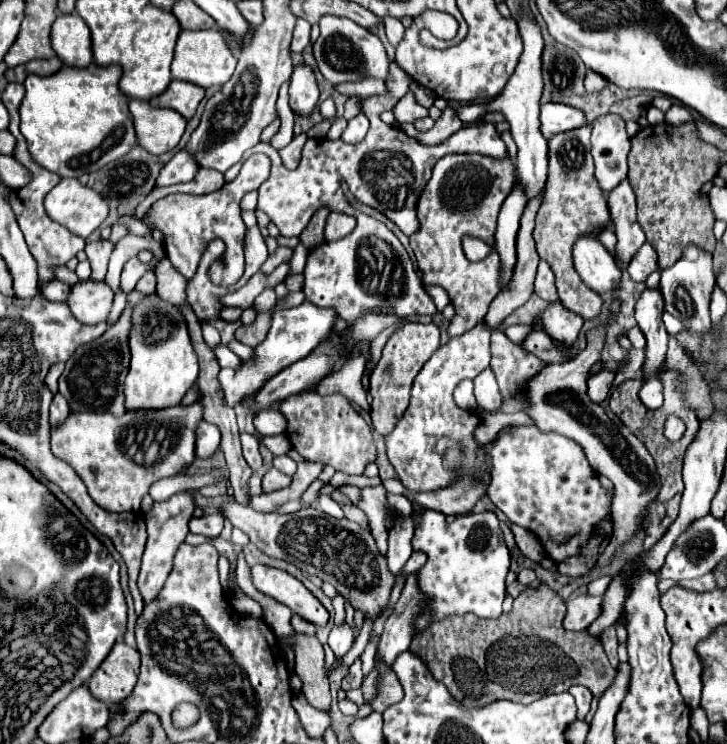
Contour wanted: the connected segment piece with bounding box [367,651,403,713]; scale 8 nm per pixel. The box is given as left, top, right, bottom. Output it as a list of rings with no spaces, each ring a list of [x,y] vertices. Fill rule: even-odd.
[[[379,651],[375,653],[375,667],[379,671],[377,675],[377,685],[375,685],[375,695],[371,701],[367,701],[371,705],[373,711],[379,711],[383,713],[387,705],[391,703],[397,703],[399,699],[403,699],[403,689],[401,689],[401,683],[399,679],[395,677],[393,669],[389,669],[385,665],[385,661],[381,659]]]

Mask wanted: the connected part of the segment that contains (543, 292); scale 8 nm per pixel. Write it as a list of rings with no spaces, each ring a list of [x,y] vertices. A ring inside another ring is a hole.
[[[547,261],[539,263],[539,271],[537,271],[537,279],[535,279],[535,293],[545,301],[559,299],[557,289],[555,289],[555,275]]]

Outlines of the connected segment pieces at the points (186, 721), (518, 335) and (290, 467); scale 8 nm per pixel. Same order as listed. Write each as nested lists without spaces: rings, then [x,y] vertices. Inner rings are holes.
[[[181,703],[173,715],[173,723],[179,725],[179,727],[185,727],[185,725],[191,725],[197,717],[197,711],[191,703]]]
[[[511,325],[505,335],[513,341],[513,343],[521,343],[525,339],[525,335],[529,335],[533,331],[533,325]]]
[[[289,455],[275,456],[273,458],[273,466],[289,476],[293,476],[297,470],[296,462]]]

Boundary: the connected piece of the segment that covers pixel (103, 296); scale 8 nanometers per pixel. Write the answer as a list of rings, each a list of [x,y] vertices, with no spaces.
[[[79,281],[71,287],[71,295],[67,299],[67,305],[71,313],[87,325],[103,323],[107,321],[111,307],[113,307],[113,291],[111,287],[95,281]]]

